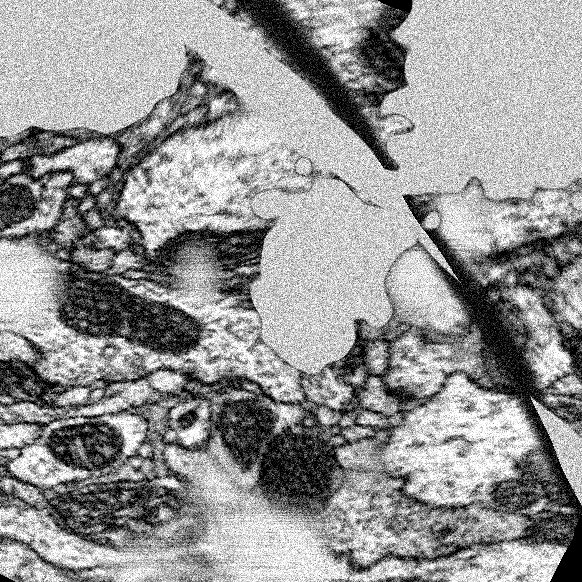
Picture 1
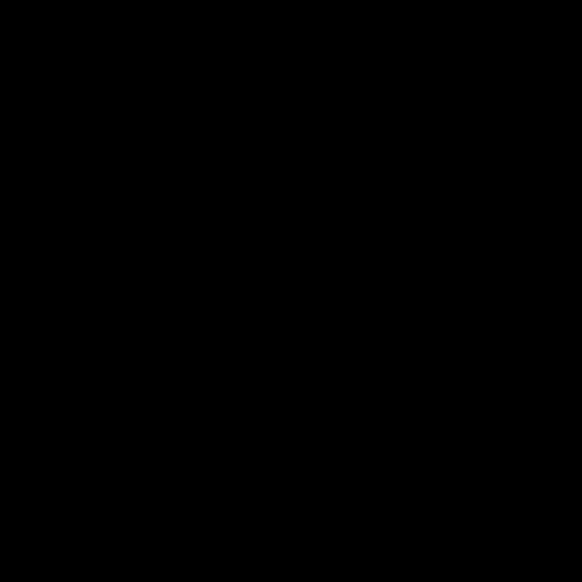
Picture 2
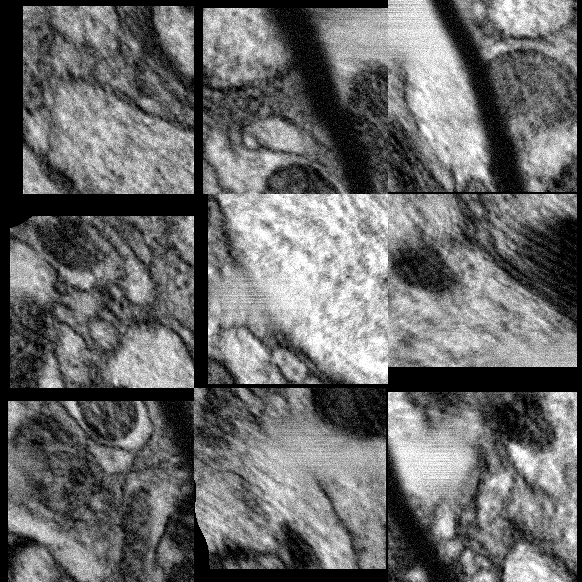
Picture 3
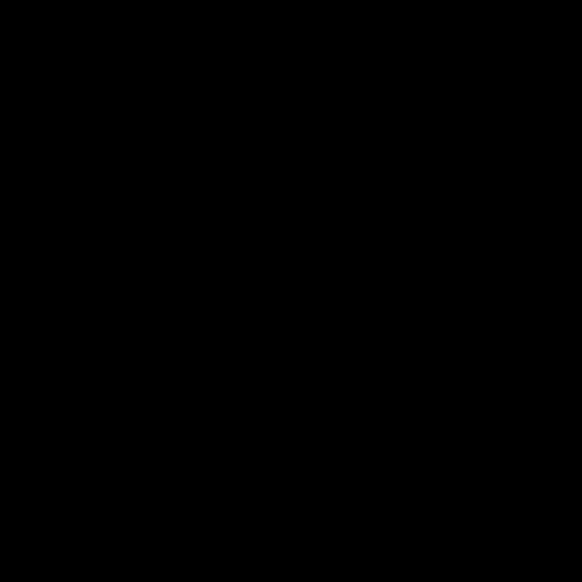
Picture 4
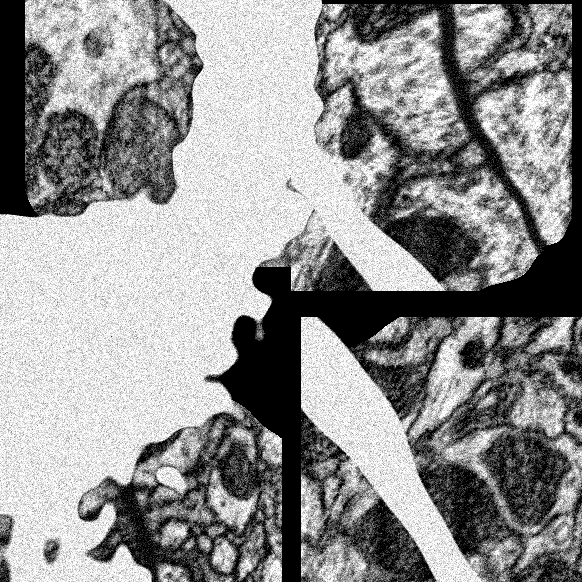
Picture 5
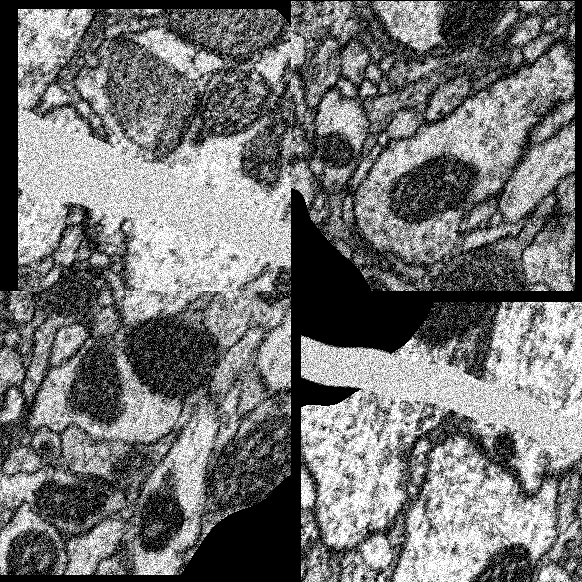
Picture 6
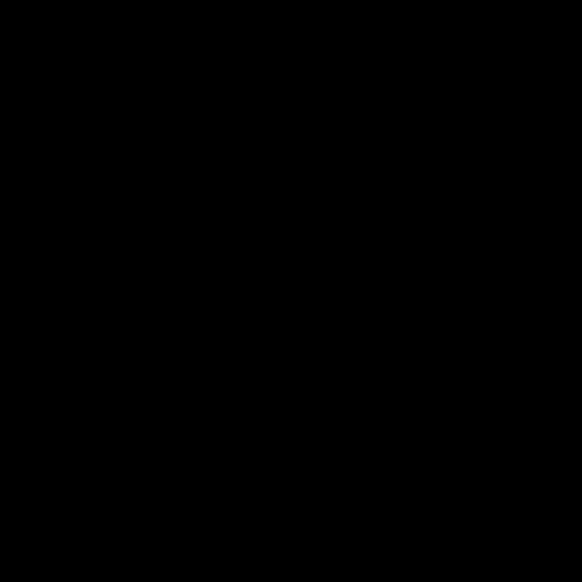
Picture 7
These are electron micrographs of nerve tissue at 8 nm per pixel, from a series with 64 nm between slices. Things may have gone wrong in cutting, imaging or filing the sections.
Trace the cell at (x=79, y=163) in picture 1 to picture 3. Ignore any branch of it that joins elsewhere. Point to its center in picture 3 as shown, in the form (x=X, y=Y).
(x=138, y=285)

